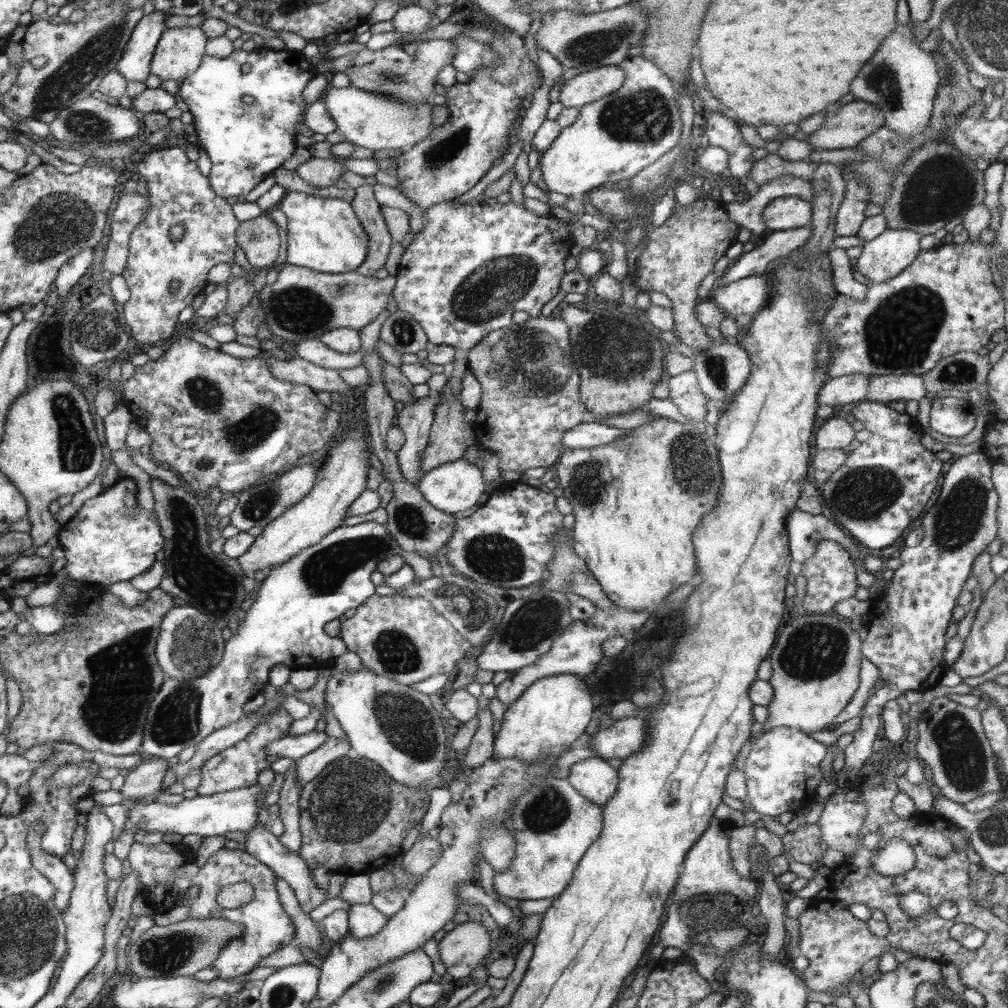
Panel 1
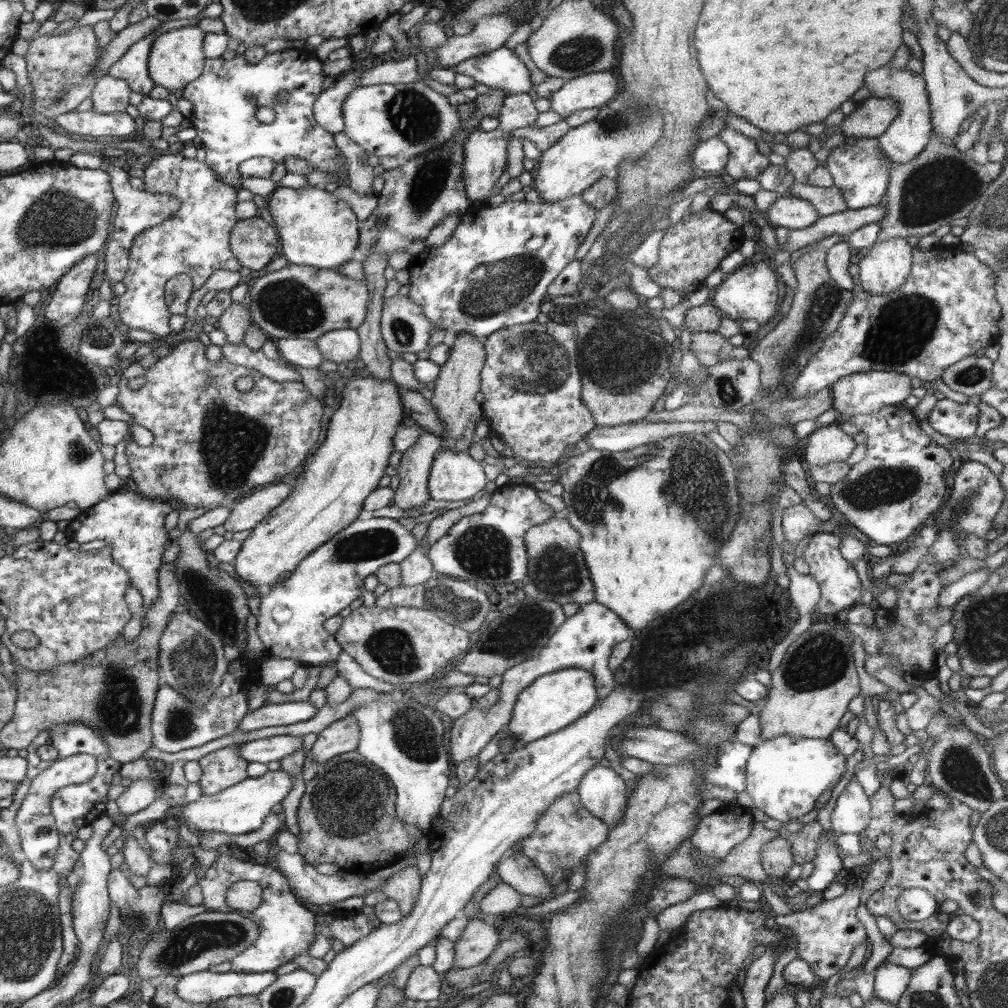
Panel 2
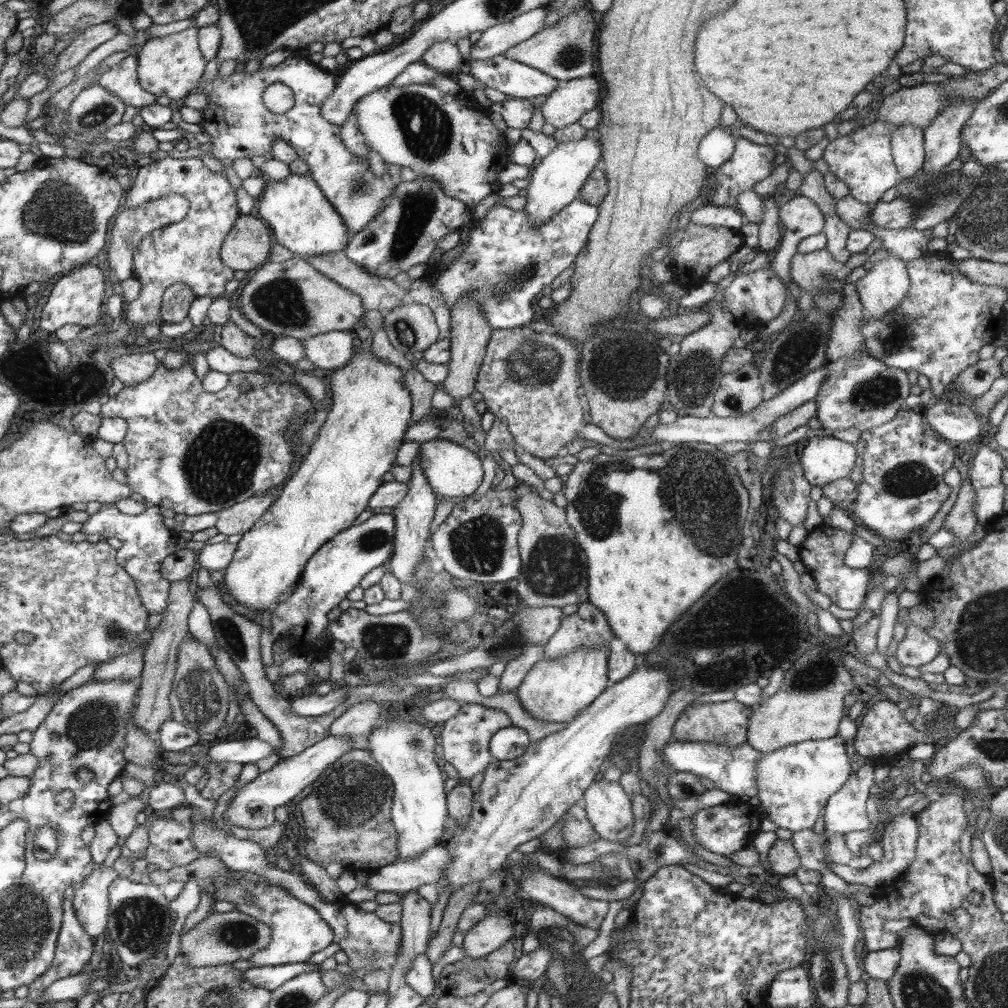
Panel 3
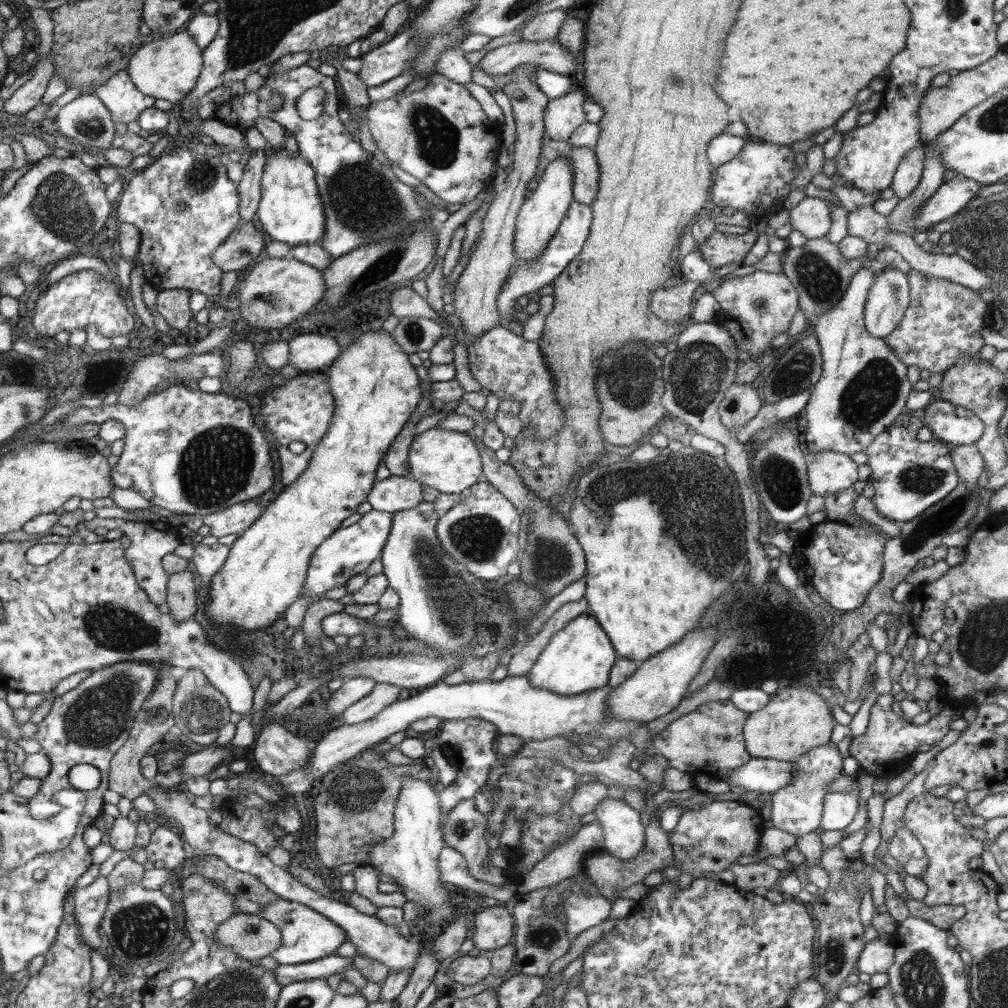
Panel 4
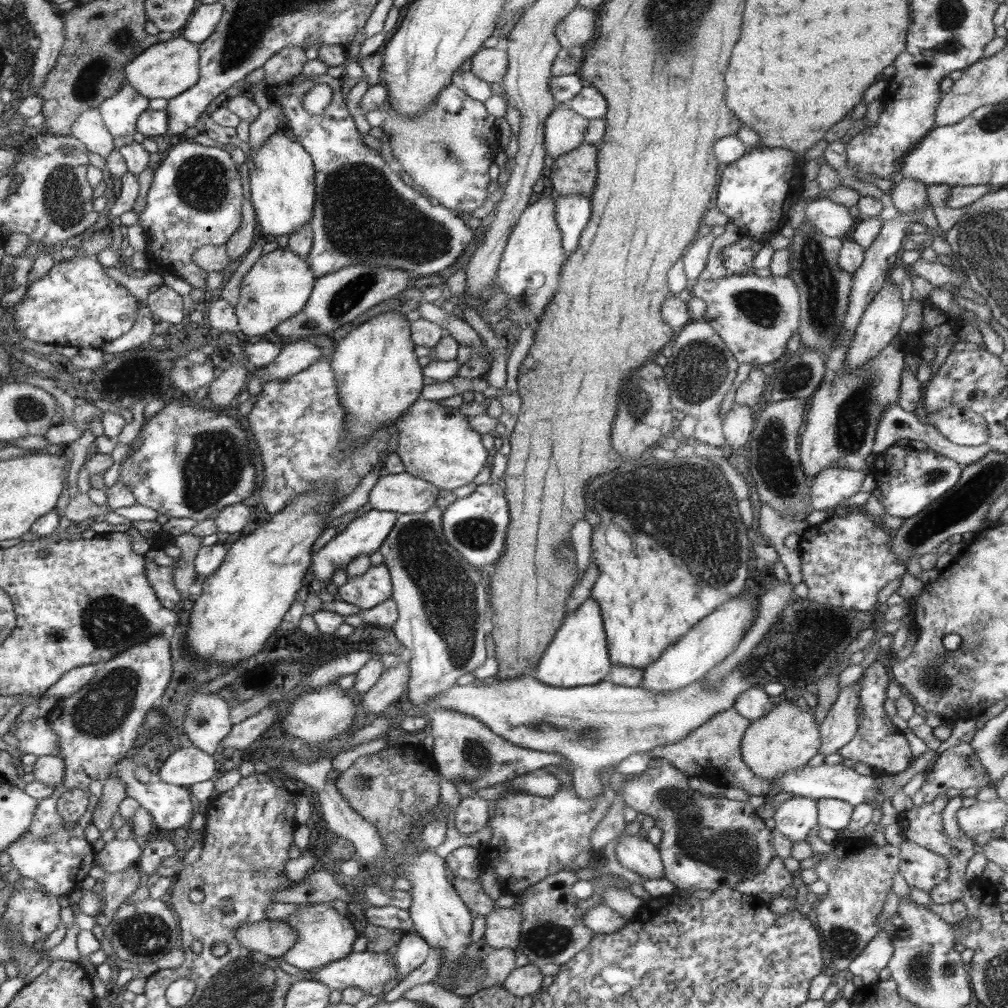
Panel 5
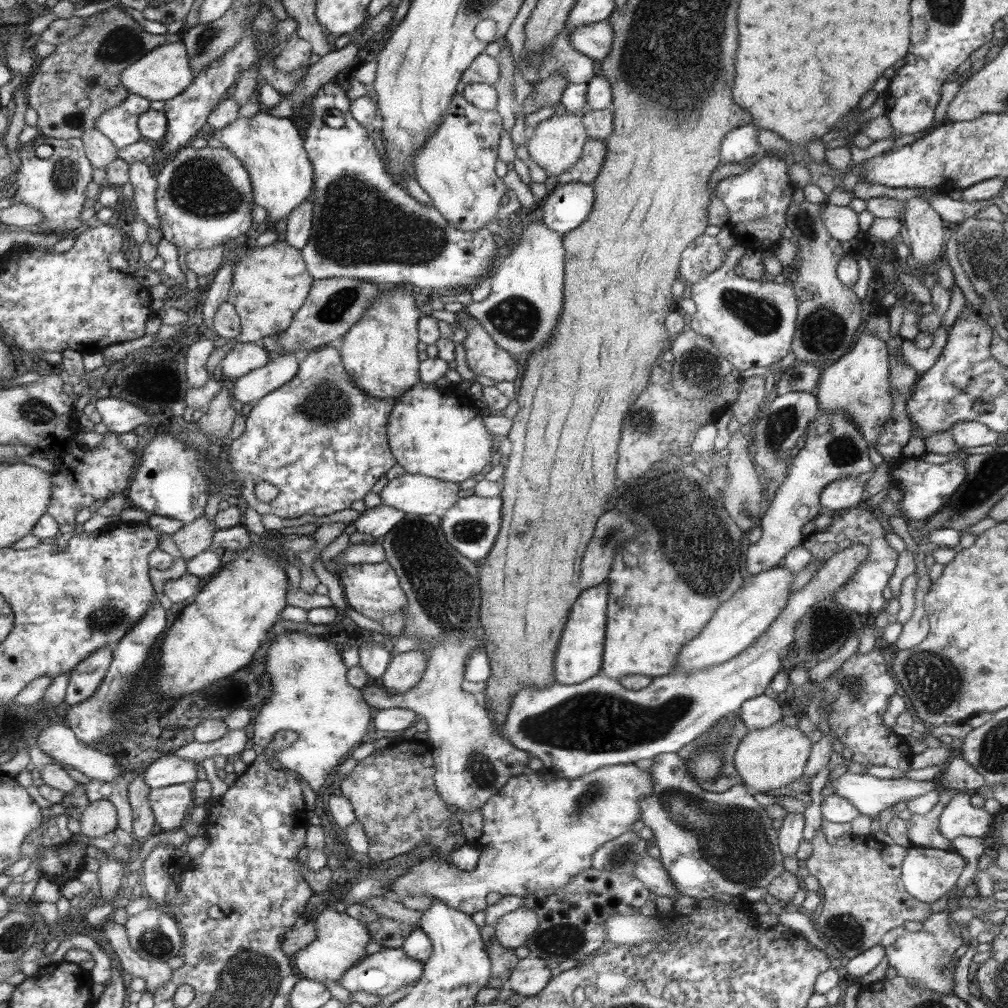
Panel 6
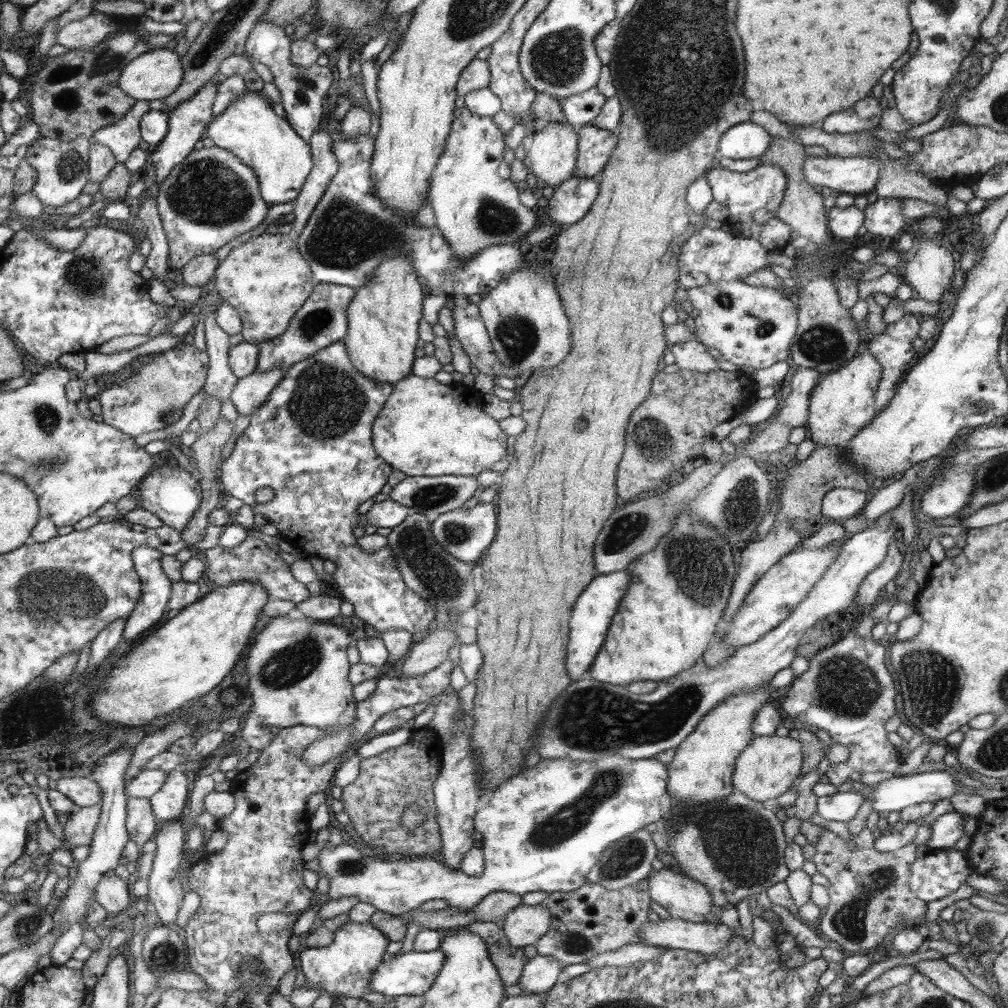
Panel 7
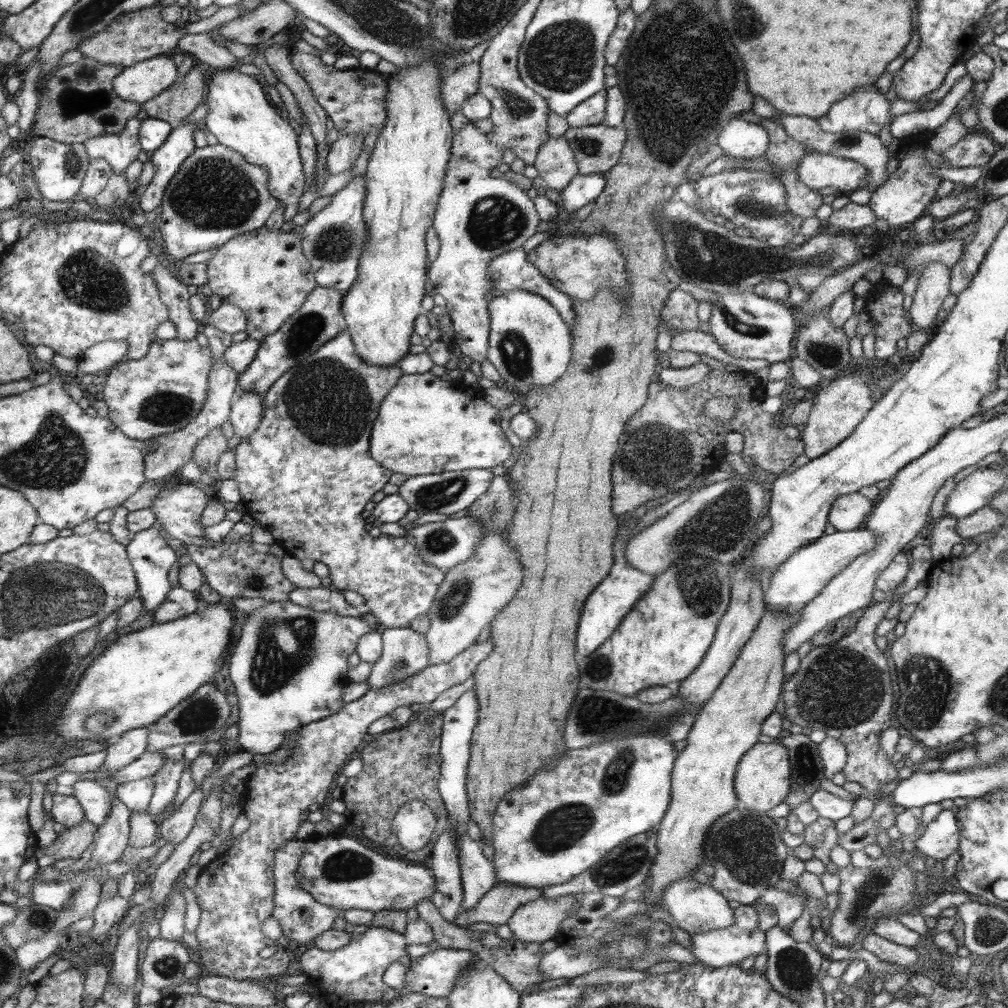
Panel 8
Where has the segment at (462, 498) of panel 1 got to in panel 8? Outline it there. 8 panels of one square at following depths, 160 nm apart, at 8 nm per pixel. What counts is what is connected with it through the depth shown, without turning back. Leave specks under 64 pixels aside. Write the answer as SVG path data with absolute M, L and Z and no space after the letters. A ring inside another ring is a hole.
M432 371L403 374L399 378L398 384L379 406L379 417L370 437L370 454L388 470L408 477L446 471L493 469L513 456L512 450L514 448L508 444L500 428L500 412L496 418L496 410L484 400L482 389L476 390L462 381L442 380Z

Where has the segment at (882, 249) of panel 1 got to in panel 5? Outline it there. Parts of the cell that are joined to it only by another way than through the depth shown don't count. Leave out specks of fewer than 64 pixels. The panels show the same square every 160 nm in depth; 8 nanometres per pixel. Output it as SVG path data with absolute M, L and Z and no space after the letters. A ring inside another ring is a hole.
M888 277L880 292L876 294L868 308L862 313L858 326L855 328L851 345L847 350L845 358L847 370L856 370L859 366L880 354L881 350L888 347L899 333L904 320L904 305L902 304L901 290L896 288L900 287L892 283L890 277Z

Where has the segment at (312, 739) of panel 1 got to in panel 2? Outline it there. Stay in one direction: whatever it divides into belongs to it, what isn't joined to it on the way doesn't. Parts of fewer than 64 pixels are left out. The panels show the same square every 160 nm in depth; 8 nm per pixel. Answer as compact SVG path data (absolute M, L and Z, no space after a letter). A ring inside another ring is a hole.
M278 735L269 738L246 741L239 754L249 763L268 764L280 760L290 753L303 749L302 737Z

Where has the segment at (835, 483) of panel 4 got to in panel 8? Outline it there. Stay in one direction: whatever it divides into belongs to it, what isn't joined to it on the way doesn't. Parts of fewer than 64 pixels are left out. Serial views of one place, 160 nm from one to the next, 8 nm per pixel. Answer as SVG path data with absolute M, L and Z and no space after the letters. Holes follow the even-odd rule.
M859 491L840 496L832 503L828 520L838 532L856 530L864 525L875 504L876 501L868 499Z

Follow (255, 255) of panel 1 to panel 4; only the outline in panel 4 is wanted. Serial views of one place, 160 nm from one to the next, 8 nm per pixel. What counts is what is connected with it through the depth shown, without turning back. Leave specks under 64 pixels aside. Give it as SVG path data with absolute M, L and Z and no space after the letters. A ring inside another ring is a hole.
M240 220L239 227L215 250L212 259L223 271L235 270L241 273L242 268L246 268L254 258L260 256L264 244L264 234L252 221Z

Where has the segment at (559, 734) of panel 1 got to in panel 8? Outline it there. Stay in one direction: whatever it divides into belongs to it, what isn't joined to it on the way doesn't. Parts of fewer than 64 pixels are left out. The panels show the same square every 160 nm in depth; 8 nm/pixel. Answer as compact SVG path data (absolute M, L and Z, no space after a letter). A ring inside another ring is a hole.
M687 489L681 490L680 493L679 496L666 504L661 504L655 509L645 513L641 520L633 527L630 528L629 526L624 526L617 532L617 536L613 542L615 562L612 565L608 576L602 582L599 582L599 585L596 586L594 592L587 597L586 604L583 606L583 612L579 620L578 628L578 655L586 656L592 654L599 646L602 646L604 642L610 638L610 635L616 628L620 626L620 623L626 614L628 614L628 612L634 608L634 605L650 590L655 576L640 572L640 570L636 570L628 565L628 561L624 559L626 545L629 538L653 524L658 519L667 516L672 509L681 503L684 503L692 495Z

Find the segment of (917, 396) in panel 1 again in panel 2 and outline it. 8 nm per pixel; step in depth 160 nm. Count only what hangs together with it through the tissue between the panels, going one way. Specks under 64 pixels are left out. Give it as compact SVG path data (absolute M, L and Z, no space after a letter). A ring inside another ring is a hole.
M867 370L840 378L839 381L831 384L829 389L834 410L838 412L838 415L852 419L856 415L876 413L885 406L903 405L903 401L912 394L913 388L910 385L910 377L906 374Z

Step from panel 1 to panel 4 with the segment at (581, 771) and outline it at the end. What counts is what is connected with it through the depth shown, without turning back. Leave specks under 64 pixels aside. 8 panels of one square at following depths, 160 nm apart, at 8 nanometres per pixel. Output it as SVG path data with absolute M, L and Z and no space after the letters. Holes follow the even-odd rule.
M606 797L594 813L595 821L603 828L603 850L623 861L636 858L642 852L645 827L640 821L638 810L630 807L624 800Z

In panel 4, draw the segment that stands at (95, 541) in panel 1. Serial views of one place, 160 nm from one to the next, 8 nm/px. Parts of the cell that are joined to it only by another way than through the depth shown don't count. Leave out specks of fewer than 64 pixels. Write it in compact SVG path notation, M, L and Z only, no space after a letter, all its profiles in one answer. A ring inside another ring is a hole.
M94 517L86 523L89 530L94 531L98 526L103 526L108 530L118 528L124 536L128 536L132 542L124 551L123 557L128 560L132 572L136 575L140 588L146 592L153 603L157 605L167 602L167 582L169 575L162 567L162 558L166 554L174 553L177 546L184 542L181 528L175 527L163 521L131 521L126 519L116 518L100 518Z

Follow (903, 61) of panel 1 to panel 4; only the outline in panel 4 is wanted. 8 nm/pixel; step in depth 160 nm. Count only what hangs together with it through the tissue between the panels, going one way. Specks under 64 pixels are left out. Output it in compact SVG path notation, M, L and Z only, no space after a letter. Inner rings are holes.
M920 144L915 146L900 162L900 166L894 173L893 181L889 186L891 188L890 194L896 195L898 200L902 200L910 194L920 184L920 179L923 175L924 161L925 161L925 145Z

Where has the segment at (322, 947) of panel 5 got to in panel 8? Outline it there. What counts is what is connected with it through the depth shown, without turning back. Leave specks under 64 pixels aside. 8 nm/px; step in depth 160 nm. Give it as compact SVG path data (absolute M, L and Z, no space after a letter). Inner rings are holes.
M371 927L364 934L353 936L350 943L338 950L328 952L309 946L302 956L298 958L302 971L315 984L319 984L332 996L340 998L340 1004L354 1006L358 1002L388 1003L393 1001L399 992L386 986L382 982L382 976L390 964L401 963L406 967L412 965L412 960L406 951L407 938L398 931L388 930L382 927Z

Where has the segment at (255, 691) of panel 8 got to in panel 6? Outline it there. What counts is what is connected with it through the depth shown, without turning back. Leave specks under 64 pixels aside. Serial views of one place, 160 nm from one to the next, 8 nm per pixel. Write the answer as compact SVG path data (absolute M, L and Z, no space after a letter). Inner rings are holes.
M288 631L274 639L266 654L266 672L270 674L272 687L267 693L269 699L256 708L258 712L255 712L251 726L252 742L266 748L283 730L297 732L299 738L291 744L289 751L276 758L282 767L296 771L306 784L310 784L320 809L320 786L334 766L338 766L340 758L366 736L372 712L360 689L346 682L348 667L336 644L301 631Z

